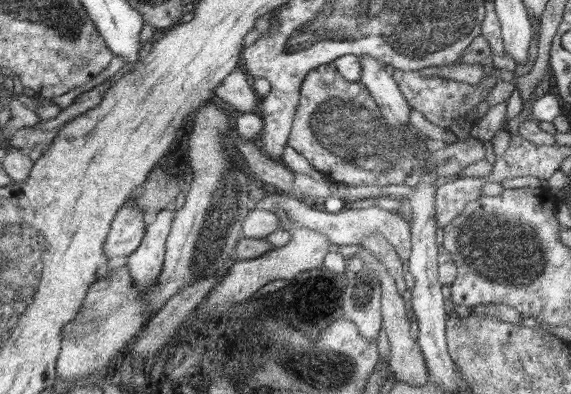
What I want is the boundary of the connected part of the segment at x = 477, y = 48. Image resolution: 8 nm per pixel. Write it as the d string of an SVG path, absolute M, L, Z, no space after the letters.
M481 34L463 52L463 64L480 64L483 70L482 79L476 84L458 82L451 78L438 76L425 76L421 70L404 71L395 69L392 77L397 81L403 96L412 109L418 110L435 126L445 129L456 129L462 133L473 123L468 123L466 118L469 112L489 96L489 92L498 82L499 70L493 65L491 59L492 47L488 39Z

